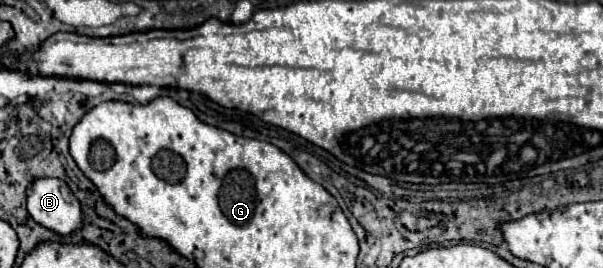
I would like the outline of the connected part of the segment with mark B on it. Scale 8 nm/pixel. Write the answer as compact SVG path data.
M37 179L29 189L27 209L39 225L61 237L83 229L81 205L61 179Z

